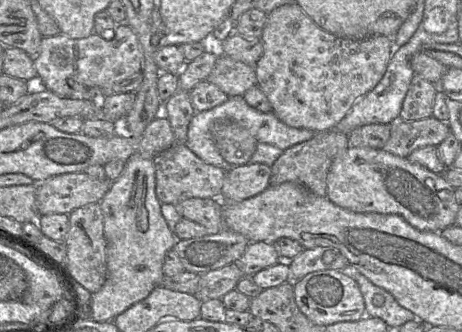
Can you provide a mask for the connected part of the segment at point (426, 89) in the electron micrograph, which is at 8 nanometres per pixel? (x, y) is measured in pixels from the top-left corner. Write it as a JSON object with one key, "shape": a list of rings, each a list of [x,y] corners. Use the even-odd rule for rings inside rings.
{"shape":[[[414,74],[402,104],[400,119],[410,122],[431,117],[436,92],[437,85]]]}

